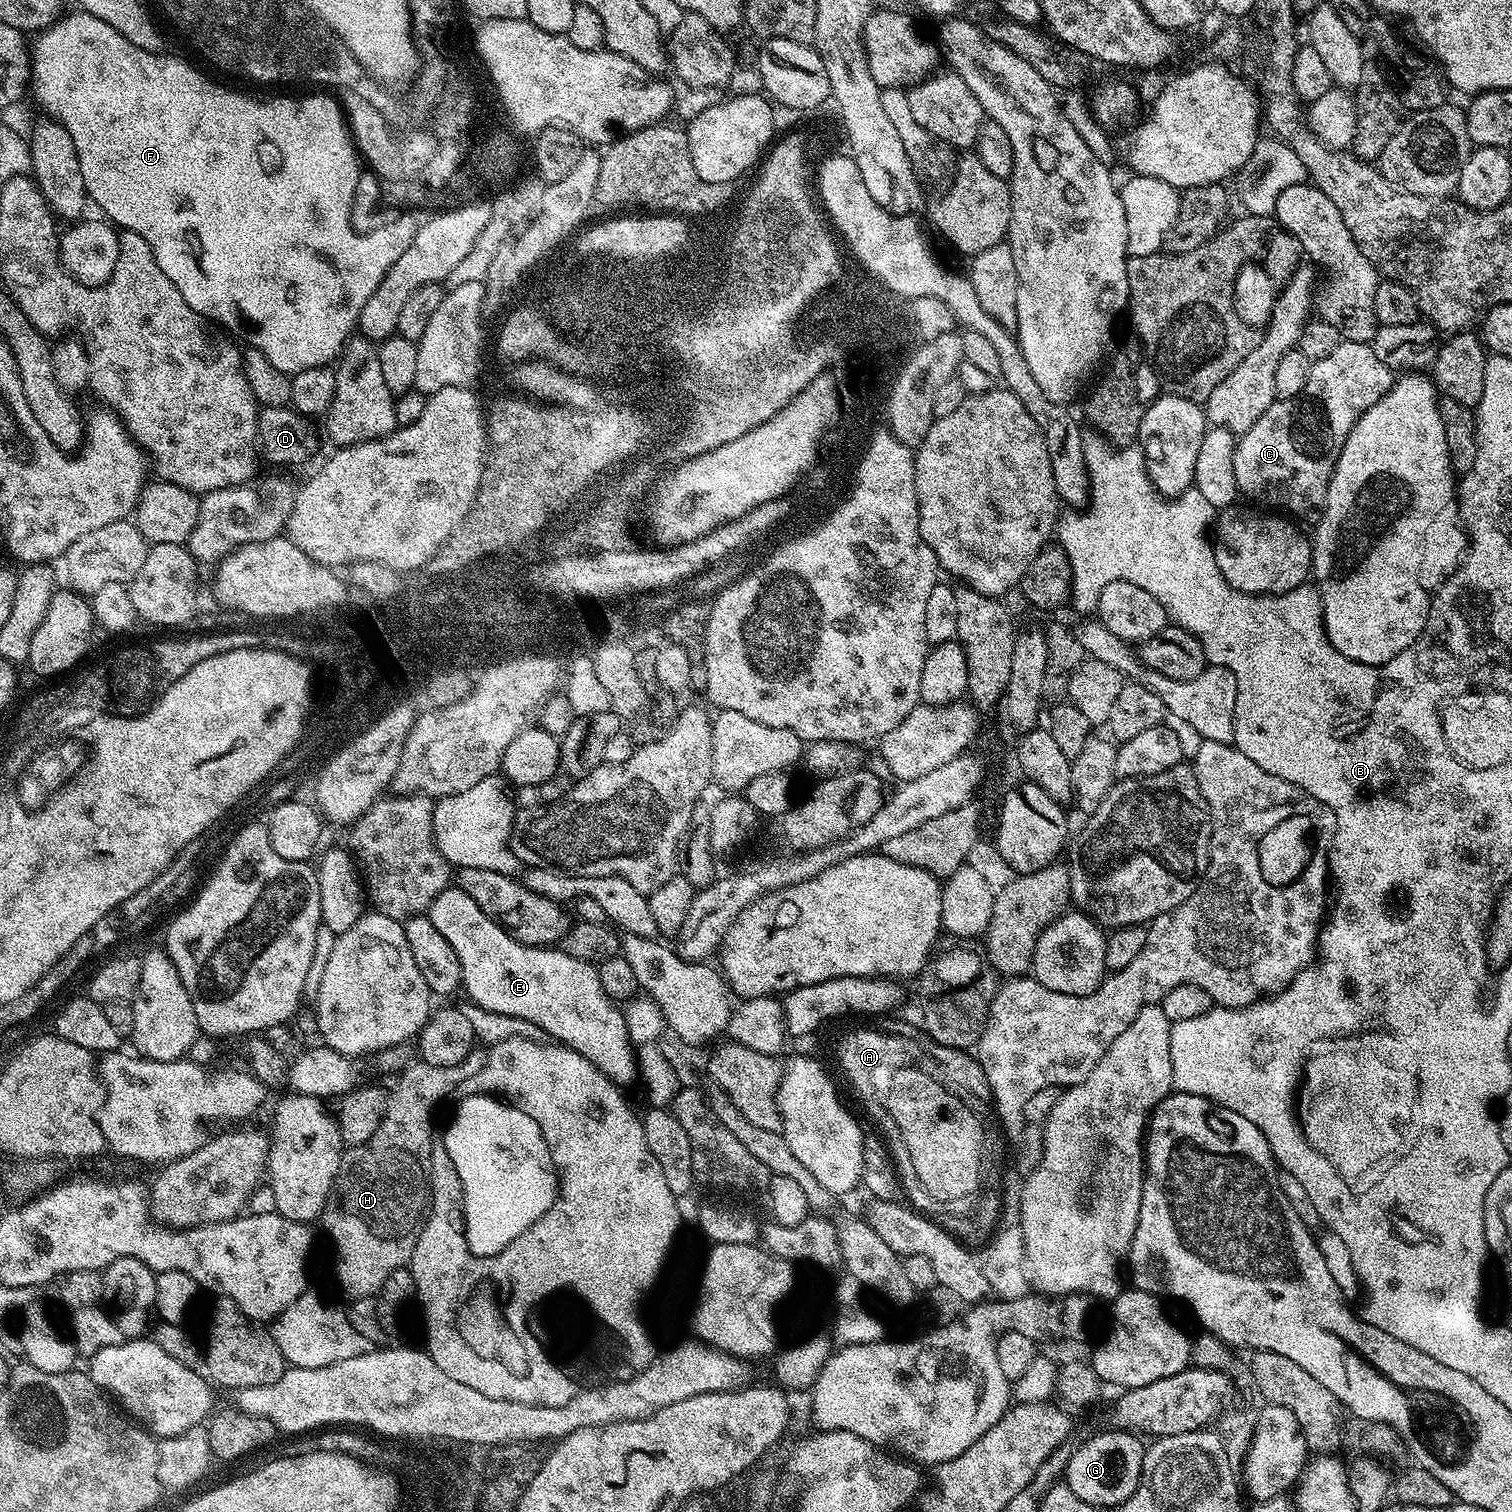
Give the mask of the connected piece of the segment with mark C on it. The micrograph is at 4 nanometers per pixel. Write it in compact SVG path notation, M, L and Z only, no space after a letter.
M1341 339L1334 354L1311 361L1309 377L1303 392L1290 400L1277 398L1274 403L1246 430L1236 441L1234 450L1234 474L1239 493L1254 502L1268 506L1284 506L1302 516L1317 515L1325 504L1328 482L1333 468L1340 457L1342 446L1358 418L1374 402L1378 402L1392 389L1394 373L1374 354L1371 343L1363 344L1353 340Z

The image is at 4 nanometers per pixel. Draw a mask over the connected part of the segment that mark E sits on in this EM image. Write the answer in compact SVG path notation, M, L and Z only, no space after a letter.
M455 886L442 890L442 894L438 894L438 898L434 898L434 902L428 907L426 915L434 930L438 930L438 934L442 934L442 938L446 938L450 946L454 946L454 954L458 954L462 992L473 1000L471 1003L475 1007L534 1022L546 1030L553 1041L582 1054L582 1058L589 1060L603 1076L617 1086L625 1086L632 1079L637 1079L637 1053L628 1036L624 1015L603 993L597 965L570 958L570 954L556 946L519 944L502 925L496 924L489 916L482 914L482 910L478 910L478 902L474 902L470 894Z

